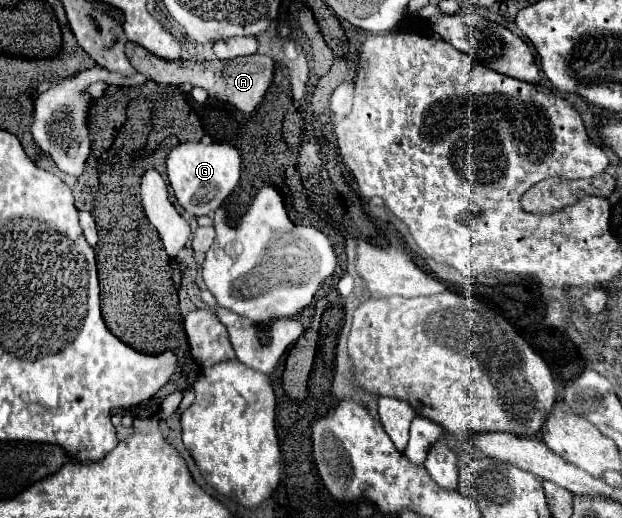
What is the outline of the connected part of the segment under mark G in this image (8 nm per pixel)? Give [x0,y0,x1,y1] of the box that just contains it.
[167,142,241,216]

